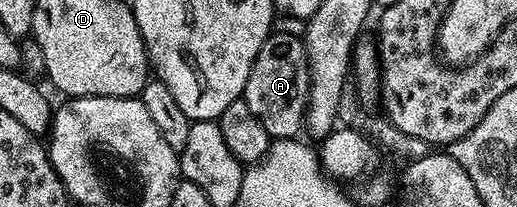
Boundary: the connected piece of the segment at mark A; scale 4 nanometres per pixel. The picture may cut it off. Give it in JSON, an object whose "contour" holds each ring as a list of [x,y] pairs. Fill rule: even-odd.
{"contour":[[[275,31],[268,34],[262,51],[250,67],[250,79],[246,79],[243,100],[254,111],[258,123],[266,127],[269,138],[299,138],[305,128],[308,110],[308,94],[311,91],[311,68],[308,65],[307,47],[301,38],[282,35]]]}

